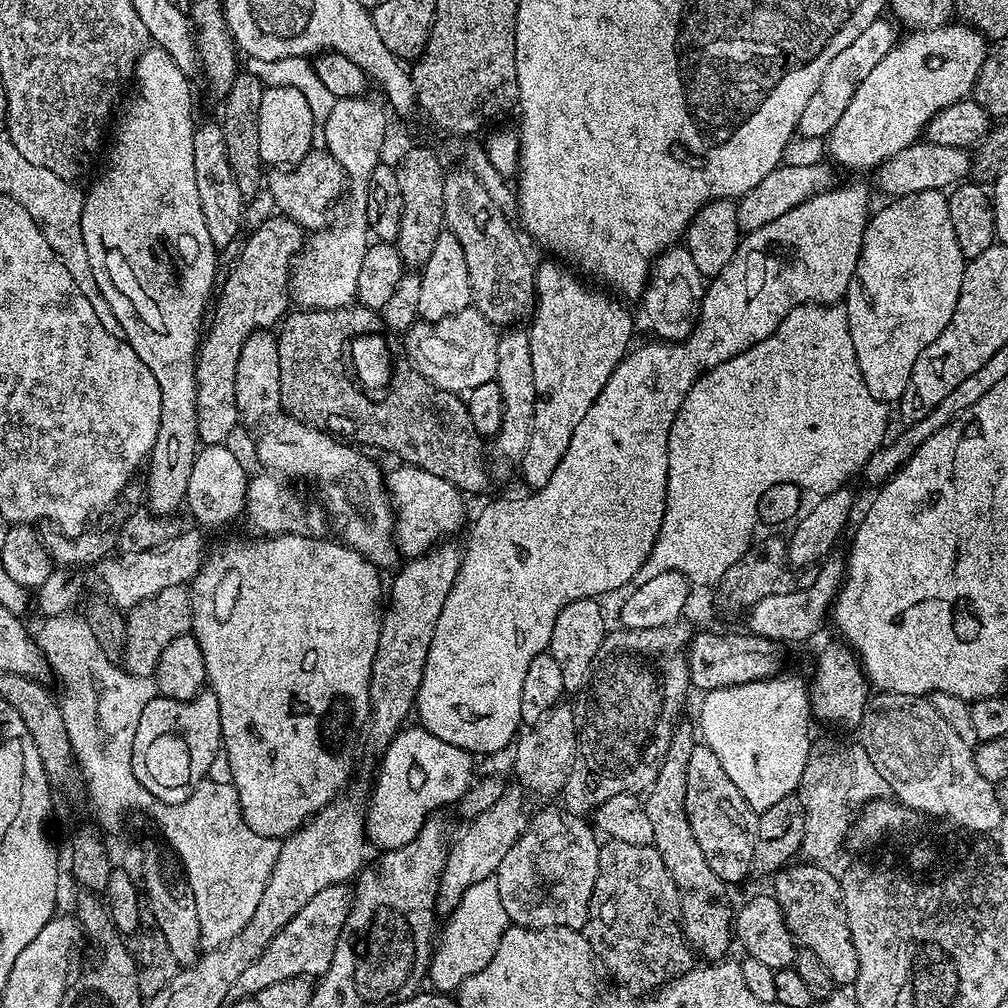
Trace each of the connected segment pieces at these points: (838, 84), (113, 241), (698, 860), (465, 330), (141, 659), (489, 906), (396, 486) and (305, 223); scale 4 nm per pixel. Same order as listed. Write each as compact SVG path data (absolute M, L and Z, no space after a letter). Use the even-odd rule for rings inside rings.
M887 19L870 22L870 26L866 26L866 30L862 30L862 34L858 34L858 38L854 38L854 42L846 46L846 50L842 50L842 54L836 55L830 66L826 66L826 74L822 74L818 90L814 90L810 102L806 102L805 108L802 109L802 118L798 118L796 131L801 137L804 135L808 140L816 140L819 136L820 139L826 138L834 130L834 126L838 126L838 118L842 118L846 106L850 106L854 90L858 90L861 82L870 75L870 70L874 70L874 66L878 66L878 62L882 62L882 58L890 54L890 50L898 42L897 25Z
M155 46L145 47L140 57L136 60L134 73L134 85L136 93L132 101L124 108L124 113L115 121L116 141L109 150L108 165L104 173L93 182L84 192L84 205L82 206L82 238L86 242L86 255L90 257L90 266L94 270L94 282L98 282L98 290L102 290L102 298L110 302L110 310L114 310L114 318L122 322L124 331L123 339L129 346L150 366L154 378L158 378L158 390L162 390L162 418L158 422L158 438L152 447L152 454L146 461L146 473L148 472L148 492L146 488L146 507L149 512L155 512L157 516L171 517L188 499L188 487L190 486L190 470L194 470L194 458L198 451L198 418L196 417L196 358L198 349L202 343L202 325L206 320L204 307L209 304L214 296L212 283L216 280L216 255L218 249L214 242L210 242L210 233L206 231L206 218L202 218L202 202L198 202L198 186L194 182L194 130L196 124L192 120L192 88L188 85L189 75L178 70L170 54L166 50Z
M685 722L677 723L670 738L670 750L658 770L658 778L653 782L644 800L646 814L650 814L650 826L654 826L652 844L658 850L674 886L678 886L680 903L680 924L688 946L697 957L708 962L725 959L729 955L728 947L734 944L734 904L728 901L729 885L724 883L706 862L694 830L690 830L690 818L686 818L686 766L694 746L698 743L698 732Z
M464 308L456 316L435 322L417 322L403 337L407 359L435 388L467 394L482 382L495 380L498 370L497 325L492 324L477 308Z
M170 586L160 592L155 600L143 600L125 615L126 634L124 658L125 671L137 676L155 677L156 663L162 658L162 650L179 636L192 631L192 594L185 586ZM168 600L168 604L166 601Z
M495 876L482 878L482 882L474 882L470 890L462 896L462 902L447 917L448 925L444 934L439 935L432 963L428 966L427 979L432 980L431 987L441 994L455 993L470 978L470 974L478 974L494 958L494 950L498 950L498 942L502 942L502 934L510 926L506 906L502 906L502 894L498 890Z
M396 466L386 476L388 499L396 517L394 539L399 555L404 558L423 556L429 548L452 535L464 524L465 493L455 488L446 478L430 474L421 468Z
M313 150L287 170L273 172L276 173L269 180L267 177L266 192L272 195L272 200L276 203L275 211L281 216L287 216L305 230L323 229L334 205L345 195L344 168L338 166L338 162L328 151Z

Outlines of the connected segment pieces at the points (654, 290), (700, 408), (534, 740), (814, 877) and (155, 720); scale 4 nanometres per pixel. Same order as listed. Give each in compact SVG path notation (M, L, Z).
M673 246L656 257L656 263L648 274L648 285L644 288L642 303L644 303L644 316L648 324L657 332L659 339L664 342L674 340L687 340L689 334L696 329L696 319L700 316L700 303L704 297L706 277L700 273L694 262L692 252L686 246Z
M803 304L790 310L790 314L786 314L786 318L778 326L778 330L774 330L774 334L770 334L770 338L750 346L750 350L705 372L699 380L694 382L694 386L686 394L686 398L674 418L674 426L670 430L666 510L662 518L662 530L654 542L654 550L650 550L650 558L646 558L646 562L642 564L642 570L638 570L638 574L634 574L631 587L642 586L646 582L650 582L650 578L667 572L680 572L693 585L715 586L719 584L722 574L726 574L726 570L730 570L730 566L734 566L734 562L738 562L738 558L742 558L742 554L746 554L746 550L751 548L754 543L760 519L758 498L762 498L762 494L766 494L766 490L770 490L770 486L774 486L778 482L790 482L805 493L813 492L813 497L816 498L834 494L834 490L845 487L849 483L848 479L855 472L857 475L867 464L868 459L885 443L884 435L888 432L888 408L889 405L885 401L874 398L870 394L870 390L866 390L866 382L862 378L862 370L858 366L858 358L854 354L854 338L850 338L847 310L840 304L827 306Z
M561 702L552 708L548 717L531 725L528 732L521 731L515 741L517 746L517 762L515 771L521 772L520 784L532 796L556 796L563 793L568 776L574 766L576 757L576 733L578 716Z
M796 862L781 868L774 876L774 895L786 926L792 931L793 941L815 953L836 986L852 986L858 978L858 954L854 950L854 938L850 938L846 906L842 906L842 886L837 873L824 868L827 867L816 862Z
M211 690L199 692L193 700L175 700L157 695L142 710L132 736L134 778L164 804L186 802L205 780L210 762L222 750L218 698Z

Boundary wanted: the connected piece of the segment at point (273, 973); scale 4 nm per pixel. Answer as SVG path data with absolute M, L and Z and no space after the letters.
M347 883L331 884L326 890L318 890L278 934L262 950L262 954L238 978L234 978L234 986L230 986L228 1000L242 1000L255 997L256 993L266 990L266 986L274 986L274 982L286 982L290 978L319 978L330 970L330 962L334 962L334 950L338 942L338 934L342 934L342 926L346 926L346 918L350 914L350 906L354 892Z

